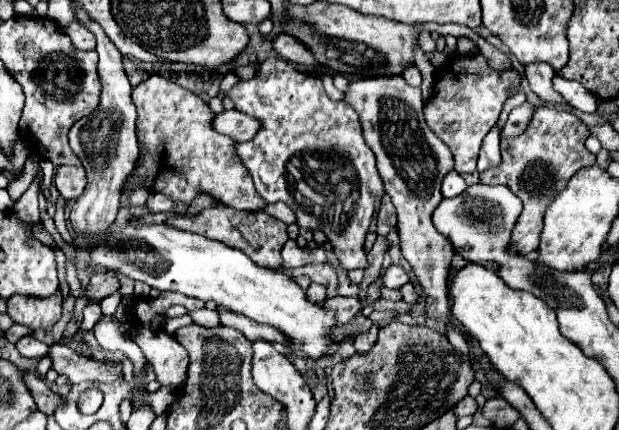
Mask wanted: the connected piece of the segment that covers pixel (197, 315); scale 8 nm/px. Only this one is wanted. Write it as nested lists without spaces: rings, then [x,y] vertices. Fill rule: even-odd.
[[[192,309],[188,311],[188,315],[192,317],[194,323],[198,325],[204,325],[204,327],[216,327],[218,325],[218,311],[210,311],[210,309]]]

